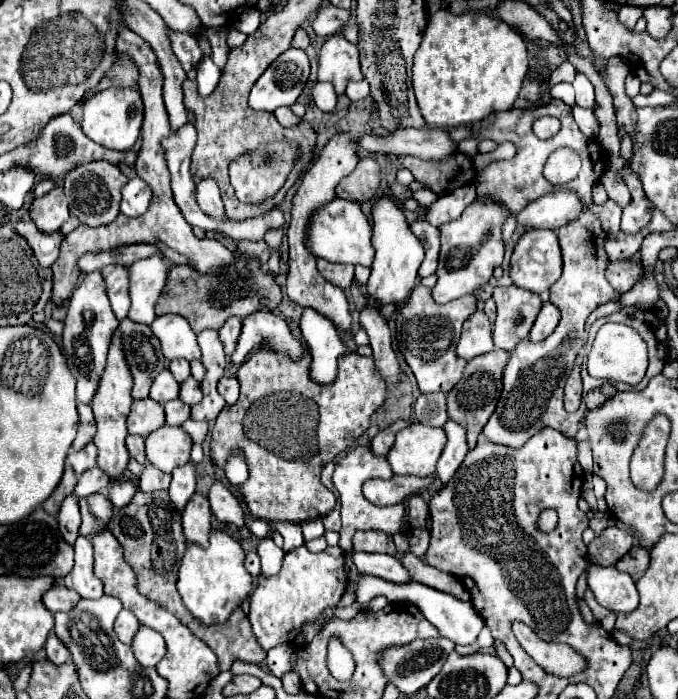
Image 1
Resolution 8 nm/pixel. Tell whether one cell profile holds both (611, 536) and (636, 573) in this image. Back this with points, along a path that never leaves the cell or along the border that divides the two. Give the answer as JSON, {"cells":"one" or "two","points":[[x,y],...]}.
{"cells":"two","points":[[615,566],[616,563],[620,561],[620,559],[623,559],[628,554],[628,551],[630,551],[632,547],[638,545]]}

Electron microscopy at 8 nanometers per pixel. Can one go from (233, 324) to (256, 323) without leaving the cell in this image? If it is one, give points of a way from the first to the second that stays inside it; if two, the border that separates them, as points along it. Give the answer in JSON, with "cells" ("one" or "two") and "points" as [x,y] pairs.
{"cells":"two","points":[[229,360],[231,356],[234,354],[234,351],[236,350],[237,342],[240,338],[241,333],[241,322],[243,321],[243,319]]}

